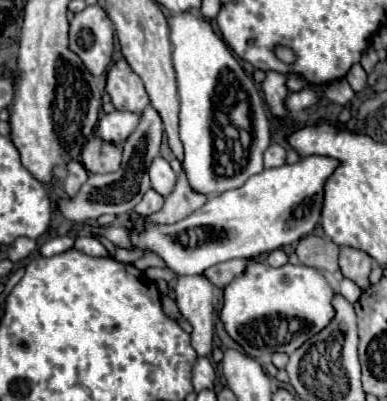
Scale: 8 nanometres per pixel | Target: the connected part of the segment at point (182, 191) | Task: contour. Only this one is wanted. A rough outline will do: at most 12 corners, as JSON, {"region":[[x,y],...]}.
{"region":[[181,172],[159,212],[147,216],[157,224],[183,220],[205,204],[207,194],[191,188]]}

